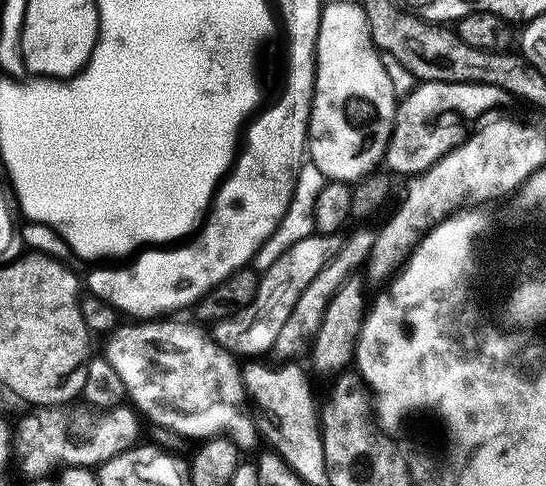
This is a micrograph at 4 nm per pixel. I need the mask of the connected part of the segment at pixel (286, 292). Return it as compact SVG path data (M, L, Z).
M342 232L327 235L313 233L297 241L296 245L291 245L285 253L273 261L273 265L262 272L258 292L252 302L240 308L230 318L216 322L212 326L211 336L223 348L239 357L245 355L247 359L255 359L265 352L268 354L274 348L277 336L296 307L301 293L305 291L309 282L317 277L321 269L337 255L345 240Z

